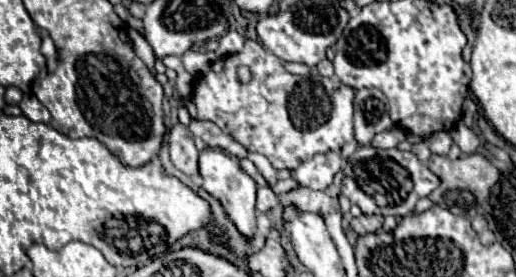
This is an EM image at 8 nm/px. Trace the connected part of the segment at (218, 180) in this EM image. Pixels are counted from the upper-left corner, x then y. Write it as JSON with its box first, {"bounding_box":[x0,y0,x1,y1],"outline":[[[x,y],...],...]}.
{"bounding_box":[199,149,255,237],"outline":[[[203,149],[199,153],[199,175],[203,177],[203,189],[217,197],[225,213],[229,215],[231,223],[235,223],[237,231],[243,237],[253,237],[255,235],[255,181],[241,169],[239,159],[230,157],[222,149]]]}

